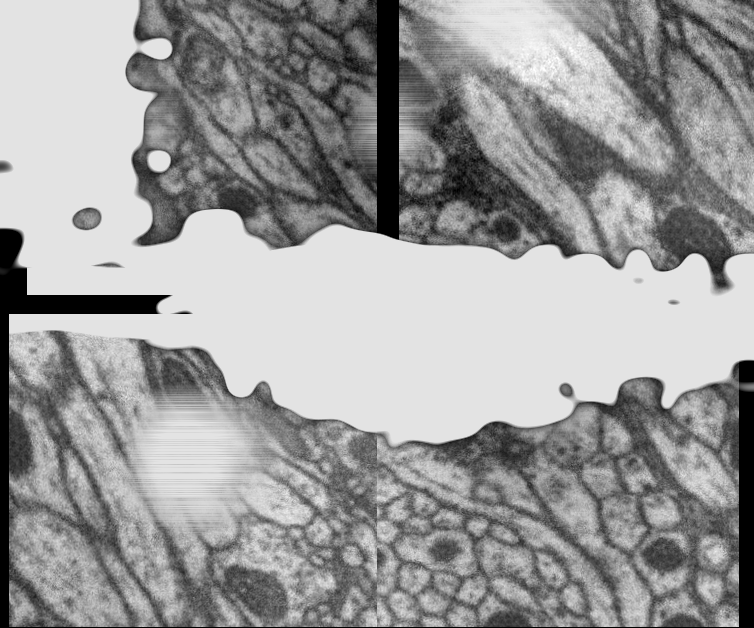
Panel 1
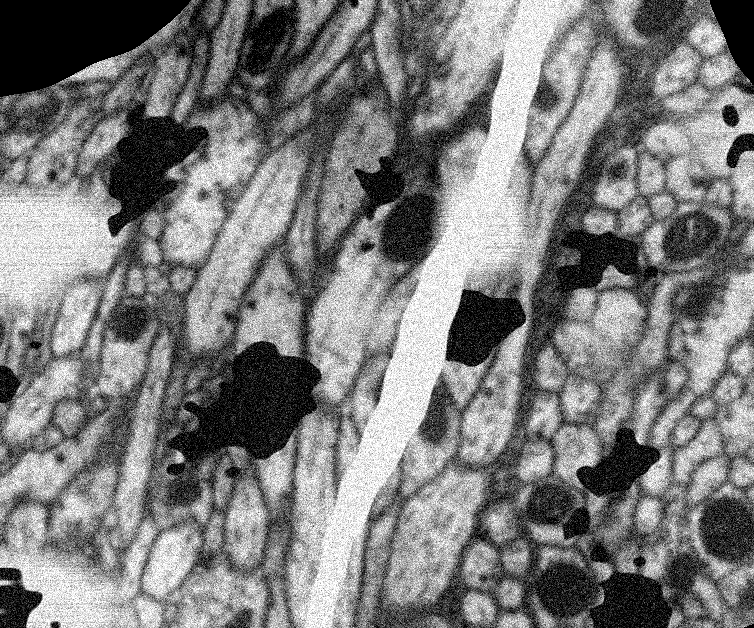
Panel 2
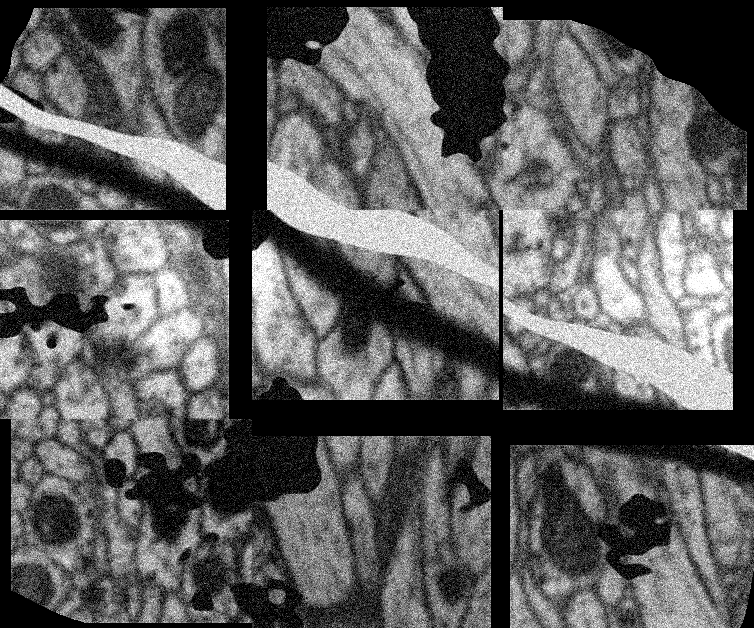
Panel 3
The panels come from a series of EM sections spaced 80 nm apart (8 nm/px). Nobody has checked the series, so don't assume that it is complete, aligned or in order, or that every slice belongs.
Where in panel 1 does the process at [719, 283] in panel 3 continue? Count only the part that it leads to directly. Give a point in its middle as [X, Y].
[323, 76]

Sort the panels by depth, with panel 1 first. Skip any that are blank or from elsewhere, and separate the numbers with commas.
1, 2, 3

